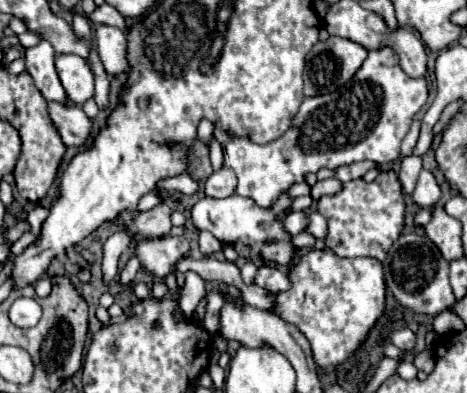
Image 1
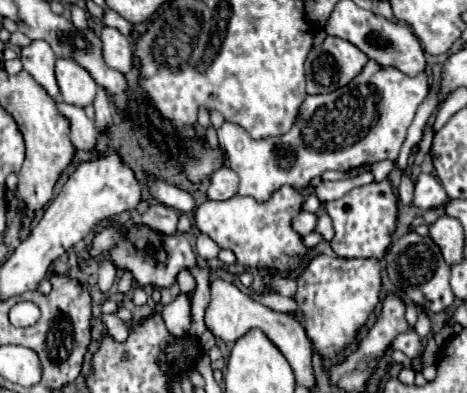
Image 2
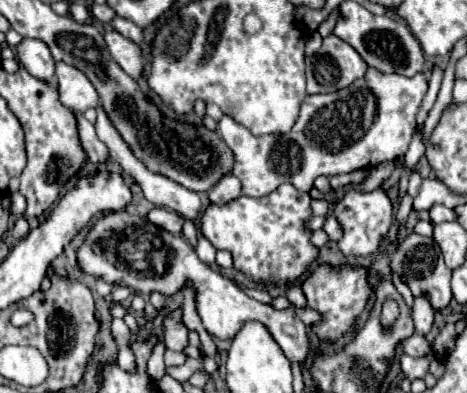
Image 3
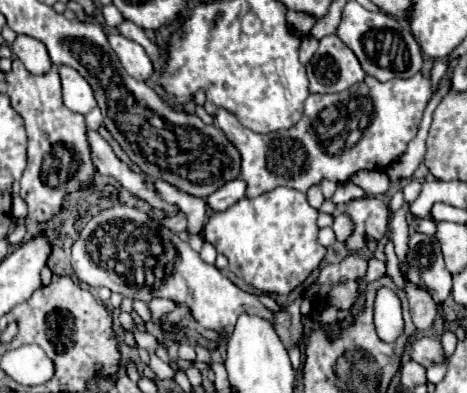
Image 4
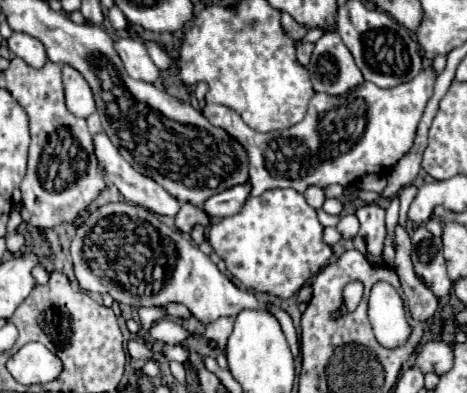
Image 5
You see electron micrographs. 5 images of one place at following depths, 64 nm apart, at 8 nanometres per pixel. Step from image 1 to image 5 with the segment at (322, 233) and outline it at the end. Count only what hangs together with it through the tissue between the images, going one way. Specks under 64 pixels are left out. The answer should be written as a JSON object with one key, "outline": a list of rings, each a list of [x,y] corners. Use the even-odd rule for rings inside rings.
{"outline":[[[344,214],[340,216],[340,224],[336,226],[342,234],[342,238],[354,238],[358,234],[358,228],[360,228],[360,222],[354,214]]]}

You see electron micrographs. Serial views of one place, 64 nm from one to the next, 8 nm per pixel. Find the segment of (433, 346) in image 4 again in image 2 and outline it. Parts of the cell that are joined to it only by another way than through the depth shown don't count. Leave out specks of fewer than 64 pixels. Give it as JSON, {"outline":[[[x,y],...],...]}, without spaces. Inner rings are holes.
{"outline":[[[412,330],[412,332],[406,332],[404,336],[396,336],[396,340],[392,342],[392,348],[394,350],[402,350],[406,356],[414,358],[422,352],[422,340],[418,338],[418,334]]]}

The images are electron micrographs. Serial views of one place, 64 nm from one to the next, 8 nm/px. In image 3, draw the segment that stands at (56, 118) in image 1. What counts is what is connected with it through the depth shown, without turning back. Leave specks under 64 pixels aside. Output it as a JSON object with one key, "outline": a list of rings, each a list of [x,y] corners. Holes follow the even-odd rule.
{"outline":[[[76,114],[78,116],[78,132],[80,132],[80,140],[82,140],[82,146],[90,158],[90,162],[96,162],[96,164],[106,164],[110,160],[110,154],[108,154],[108,148],[102,140],[98,140],[96,132],[94,132],[94,126],[82,116],[82,114]]]}

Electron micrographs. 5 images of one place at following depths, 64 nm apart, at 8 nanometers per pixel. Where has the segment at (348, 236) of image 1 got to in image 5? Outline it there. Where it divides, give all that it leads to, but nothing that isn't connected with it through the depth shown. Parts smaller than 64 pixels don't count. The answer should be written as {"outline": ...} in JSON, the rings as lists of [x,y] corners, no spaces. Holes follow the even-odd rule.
{"outline":[[[362,204],[356,210],[360,220],[358,236],[364,238],[366,250],[372,256],[382,256],[384,240],[386,240],[386,224],[384,224],[384,208],[378,204]]]}

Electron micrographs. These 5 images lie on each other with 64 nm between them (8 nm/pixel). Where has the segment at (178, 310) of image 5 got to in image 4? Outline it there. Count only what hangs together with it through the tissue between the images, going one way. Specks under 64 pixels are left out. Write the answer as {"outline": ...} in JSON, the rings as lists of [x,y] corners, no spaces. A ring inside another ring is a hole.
{"outline":[[[154,298],[148,306],[150,306],[154,318],[160,318],[160,316],[164,316],[176,308],[176,304],[172,300],[162,300],[162,298]]]}

